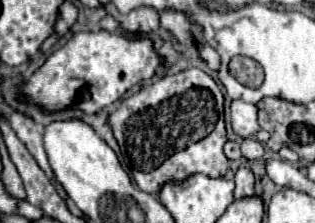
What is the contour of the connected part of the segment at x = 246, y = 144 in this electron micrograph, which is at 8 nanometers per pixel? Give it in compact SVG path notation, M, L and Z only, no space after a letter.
M243 139L241 141L241 153L245 159L259 159L263 157L263 145L257 139Z

